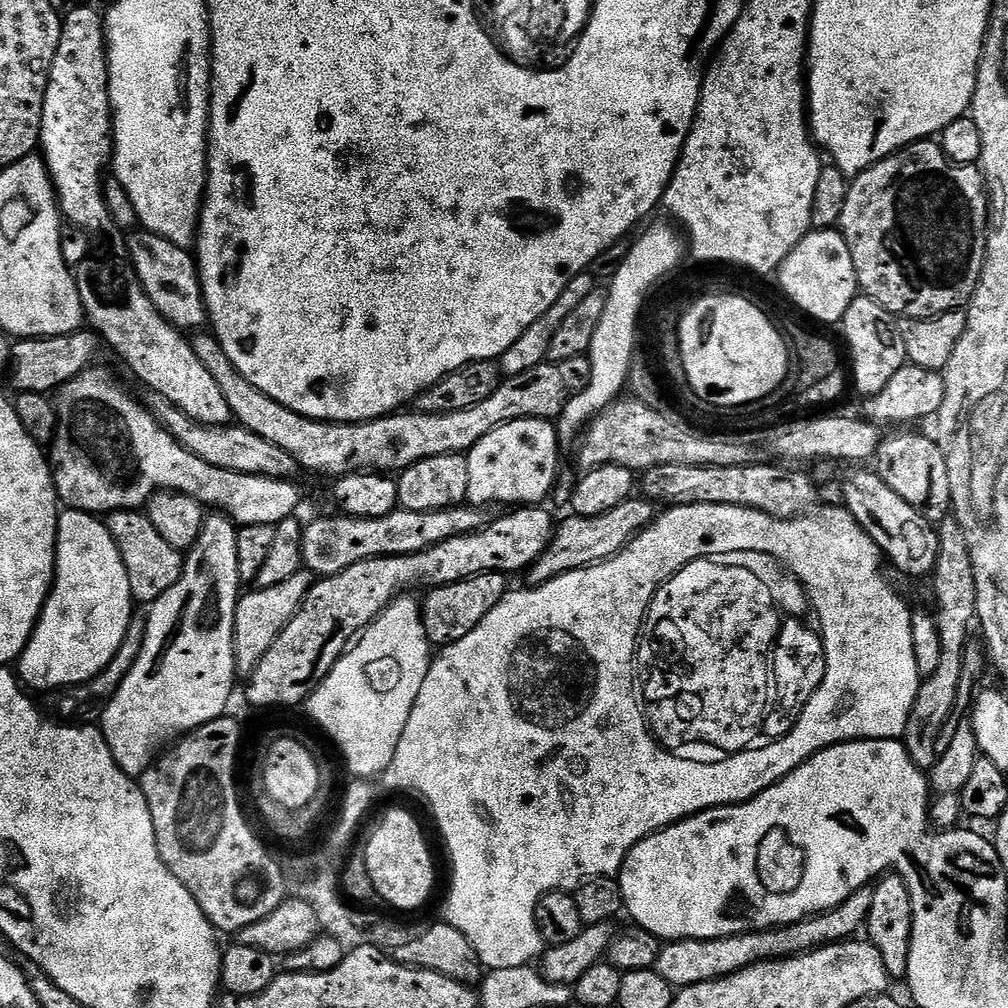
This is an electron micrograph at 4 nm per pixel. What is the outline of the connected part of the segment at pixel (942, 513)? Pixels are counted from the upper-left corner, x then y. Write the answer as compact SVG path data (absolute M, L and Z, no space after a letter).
M904 430L901 436L892 436L889 440L888 437L881 439L880 445L876 447L874 470L880 475L882 482L886 482L886 486L890 486L890 490L898 494L898 498L906 498L906 502L910 502L910 506L914 506L914 510L921 512L927 520L939 522L952 512L950 474L946 470L946 458L931 435L919 436L916 432L906 431L910 430Z

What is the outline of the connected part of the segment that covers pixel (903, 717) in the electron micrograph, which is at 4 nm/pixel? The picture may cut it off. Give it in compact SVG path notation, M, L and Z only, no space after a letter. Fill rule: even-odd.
M691 504L690 506L678 506L677 508L669 507L667 510L655 517L652 523L647 528L643 528L641 532L634 537L630 543L617 554L617 556L611 556L609 560L604 560L600 564L591 564L588 568L579 568L573 572L567 572L561 576L556 576L552 580L545 580L544 583L535 586L525 587L525 592L515 592L515 590L509 590L505 592L502 603L498 606L494 606L494 610L490 610L490 614L486 614L486 618L482 618L482 622L474 629L470 630L470 634L466 634L466 638L462 638L458 642L449 644L439 649L438 655L433 659L430 670L426 674L426 682L422 682L422 690L418 690L418 698L414 702L414 710L410 710L410 722L406 722L406 730L402 730L402 738L398 742L398 746L394 750L394 758L390 762L390 766L382 774L382 781L392 792L417 792L422 799L428 800L428 804L432 807L432 816L436 819L436 824L440 827L440 836L444 839L444 844L448 847L448 856L452 859L452 885L448 888L448 901L444 904L444 912L446 915L446 922L450 926L454 926L454 930L462 930L462 934L466 934L466 942L470 942L470 946L474 946L474 950L478 954L481 965L485 969L491 970L500 967L522 967L524 965L531 965L535 956L536 959L545 951L546 945L544 940L540 937L540 931L536 925L536 904L543 898L548 892L567 892L574 890L584 880L588 880L592 876L610 876L615 877L620 871L620 867L624 865L624 859L628 857L628 851L633 848L638 842L645 840L650 834L660 832L663 828L668 828L671 824L676 824L680 820L685 820L688 816L697 816L699 812L705 812L707 808L724 808L727 804L745 804L747 800L752 800L758 794L762 794L762 790L766 790L770 786L774 786L782 778L786 778L786 774L790 774L798 766L802 766L802 762L806 762L814 754L818 754L823 748L829 748L835 744L847 744L849 740L900 740L903 737L906 730L906 722L910 718L910 710L914 706L914 698L918 694L920 689L921 674L918 670L918 662L914 658L914 638L910 638L910 618L912 617L913 609L908 608L908 604L899 596L898 593L892 589L890 581L884 577L884 572L880 569L880 560L882 564L882 553L879 546L869 538L864 532L864 527L861 526L857 520L848 513L847 508L843 506L837 506L837 508L828 508L825 512L817 511L815 514L805 514L795 520L779 520L773 516L767 516L762 514L758 510L753 508L743 508L742 506L710 506L709 504ZM750 546L753 550L765 551L769 554L774 554L775 557L785 557L786 552L792 552L802 563L800 563L804 569L802 570L801 582L803 585L797 587L796 583L790 583L790 585L782 586L782 590L779 592L781 597L777 602L774 602L770 596L768 596L767 588L764 588L760 584L759 580L756 580L749 572L744 572L740 568L721 568L717 564L698 563L692 564L692 568L688 568L688 572L680 572L680 576L676 576L676 580L672 580L666 589L662 590L662 596L666 598L696 598L700 591L704 592L704 602L730 602L730 624L736 624L736 634L742 634L742 632L768 632L768 634L774 634L778 636L781 628L782 618L778 616L777 610L782 610L789 617L800 618L803 617L803 612L808 608L808 600L812 603L812 608L816 611L816 616L820 619L820 626L818 625L818 633L824 643L825 650L825 677L822 678L821 685L818 686L818 690L810 698L806 707L808 712L804 712L804 720L800 720L800 728L796 728L796 732L792 732L792 736L788 736L788 740L782 741L780 744L775 744L772 748L764 748L764 752L748 752L748 756L736 756L736 760L728 760L718 768L709 768L705 764L691 765L690 763L672 762L666 763L661 761L658 754L658 749L653 745L653 740L648 740L647 734L644 732L644 724L640 724L640 712L636 712L636 704L632 704L632 640L636 640L636 624L640 624L640 612L644 612L644 604L648 604L648 597L653 594L653 588L655 583L660 583L660 580L664 580L665 576L668 576L669 572L680 568L680 565L684 564L685 560L689 560L692 556L701 556L703 552L724 552L724 548L744 548Z

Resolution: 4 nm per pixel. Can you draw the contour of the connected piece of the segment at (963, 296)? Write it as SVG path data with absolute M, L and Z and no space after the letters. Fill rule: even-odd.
M935 139L916 140L851 177L838 230L850 246L859 291L893 317L925 320L963 309L982 274L988 237L988 190L976 164L955 164Z

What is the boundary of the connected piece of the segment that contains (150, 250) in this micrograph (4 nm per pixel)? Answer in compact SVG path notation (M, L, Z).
M143 230L133 231L127 237L126 247L132 269L138 274L138 282L142 282L142 290L146 290L150 302L154 302L169 324L177 330L203 329L200 327L208 324L208 307L204 304L200 269L193 253L189 249L174 246L174 242L166 242L166 238L158 238L153 232Z

